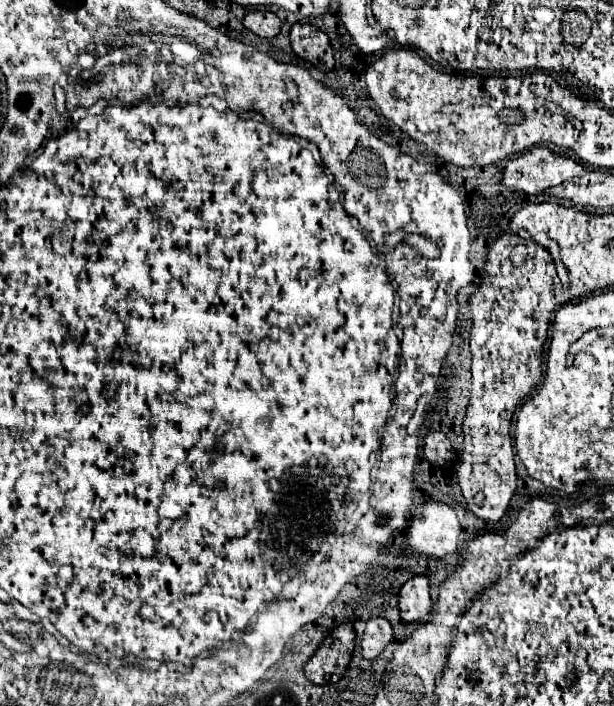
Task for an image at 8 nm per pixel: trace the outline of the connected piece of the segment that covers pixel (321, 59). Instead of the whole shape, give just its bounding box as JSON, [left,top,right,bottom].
[291,23,333,69]

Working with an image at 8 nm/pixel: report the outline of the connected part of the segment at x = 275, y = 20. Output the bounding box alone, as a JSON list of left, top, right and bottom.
[243,11,279,37]

